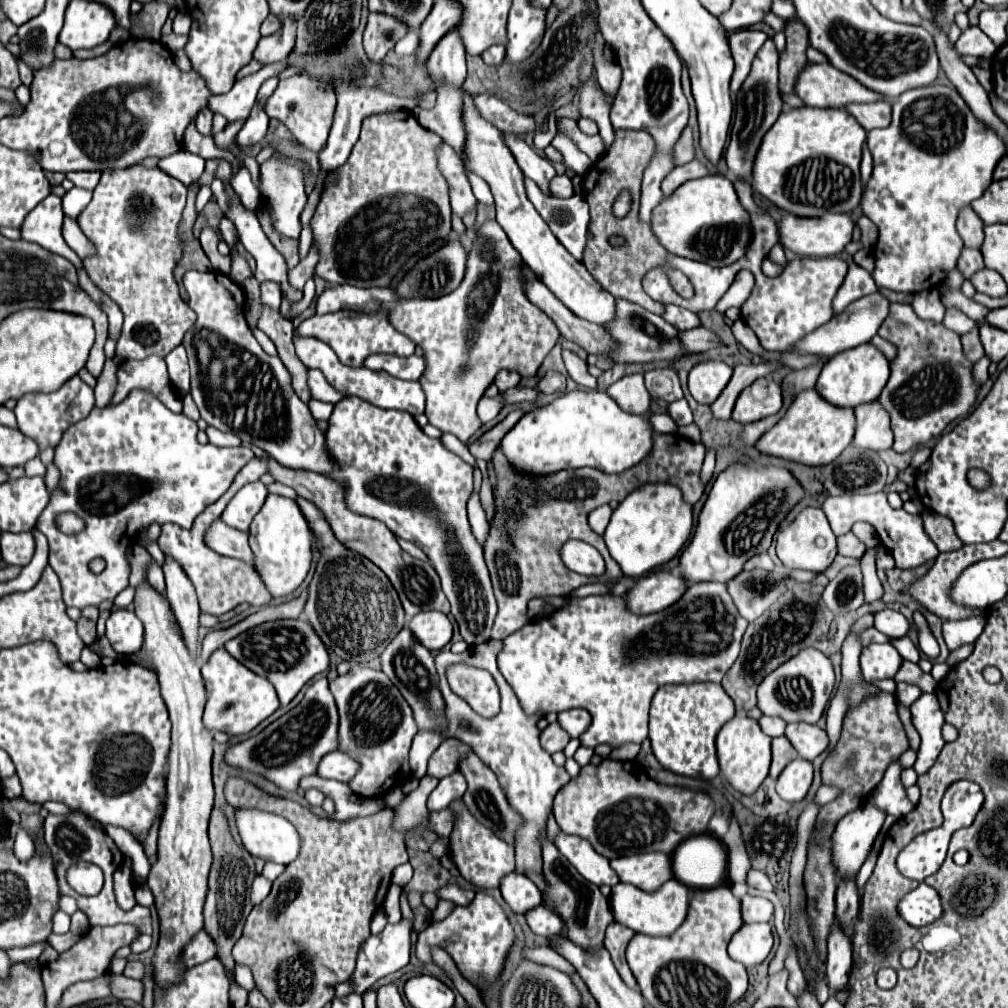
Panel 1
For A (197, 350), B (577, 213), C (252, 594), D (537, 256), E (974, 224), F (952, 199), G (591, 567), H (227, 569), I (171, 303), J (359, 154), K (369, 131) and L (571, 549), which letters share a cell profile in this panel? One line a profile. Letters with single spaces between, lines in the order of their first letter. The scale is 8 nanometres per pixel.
A
B
C H
D
E
F
G L
I
J K

